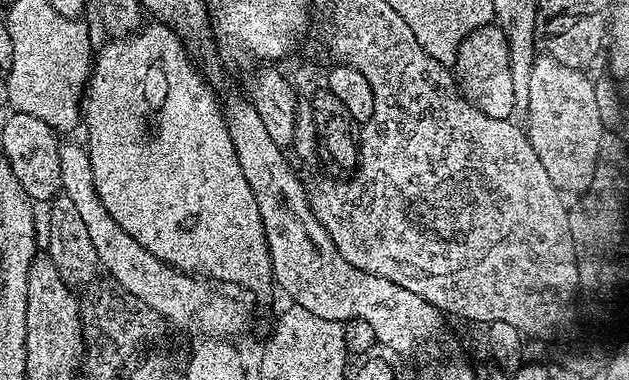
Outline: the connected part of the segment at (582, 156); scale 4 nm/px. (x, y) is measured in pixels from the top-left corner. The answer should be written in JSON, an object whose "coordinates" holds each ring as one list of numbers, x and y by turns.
{"coordinates":[[543,54,537,55,530,70,526,135,546,174,550,174,550,182,564,194,587,192,594,178,600,143,606,134,598,114,597,85,584,76,587,75,581,69,562,66]]}

